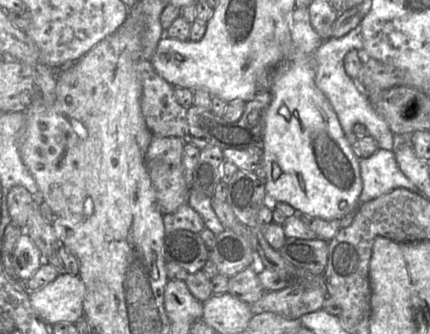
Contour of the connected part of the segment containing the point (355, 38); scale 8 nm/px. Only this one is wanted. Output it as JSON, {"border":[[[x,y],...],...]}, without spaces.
{"border":[[[355,28],[339,38],[324,40],[314,52],[317,66],[315,84],[326,96],[335,111],[349,144],[354,141],[353,126],[362,124],[366,127],[367,134],[378,142],[379,149],[394,151],[396,149],[396,136],[392,133],[385,120],[375,112],[359,82],[352,80],[345,72],[344,57],[351,50],[363,51],[360,28]]]}

